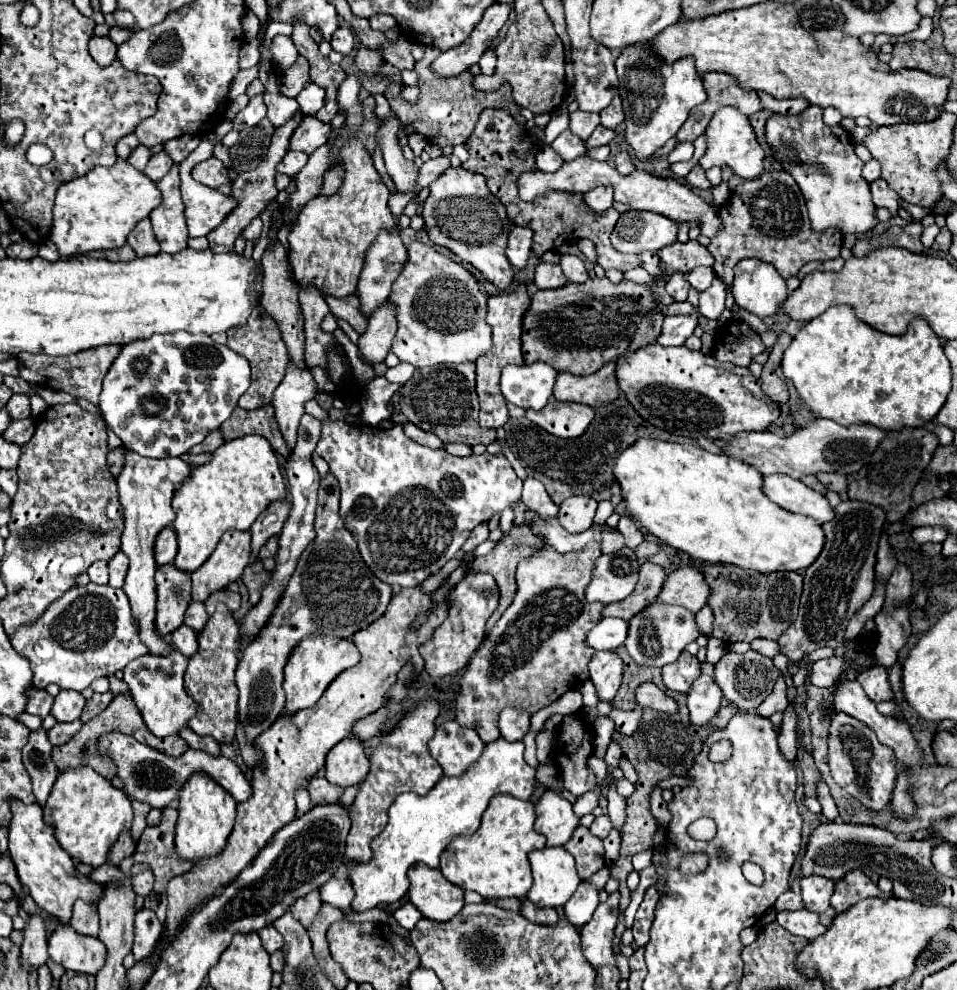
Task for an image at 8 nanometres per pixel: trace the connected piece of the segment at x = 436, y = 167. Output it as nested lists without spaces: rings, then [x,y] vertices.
[[[439,156],[435,160],[429,160],[421,166],[421,174],[419,174],[419,188],[429,186],[437,176],[441,176],[447,168],[449,168],[449,156]]]

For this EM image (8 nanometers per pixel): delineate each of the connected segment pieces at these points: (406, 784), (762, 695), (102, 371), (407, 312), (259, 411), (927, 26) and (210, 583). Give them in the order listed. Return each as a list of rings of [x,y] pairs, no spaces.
[[[423,700],[419,702],[419,706],[413,712],[407,712],[405,718],[397,724],[397,728],[393,728],[391,734],[381,736],[375,748],[365,746],[371,752],[371,770],[365,778],[365,782],[361,784],[361,790],[353,802],[353,806],[349,808],[351,814],[351,830],[347,836],[347,852],[345,852],[345,860],[349,862],[369,862],[373,858],[373,850],[371,850],[371,842],[381,834],[381,830],[387,824],[387,810],[393,804],[393,800],[403,794],[403,792],[415,792],[419,796],[425,796],[443,776],[441,766],[437,764],[437,760],[429,754],[427,750],[427,742],[433,738],[435,734],[435,718],[439,714],[439,704],[433,700]]]
[[[749,650],[747,654],[735,654],[735,652],[727,652],[717,664],[715,664],[715,682],[719,684],[719,688],[723,690],[725,698],[737,706],[739,710],[745,712],[753,712],[773,690],[777,678],[779,678],[781,670],[773,664],[771,658],[765,658],[753,650]]]
[[[97,346],[97,348],[89,348],[65,358],[51,358],[51,356],[43,356],[43,354],[29,354],[29,352],[21,352],[17,356],[19,360],[19,376],[23,380],[33,380],[39,386],[51,388],[51,390],[59,390],[59,392],[67,392],[75,398],[85,398],[91,404],[99,404],[99,394],[101,394],[101,382],[103,376],[107,374],[107,370],[111,368],[113,360],[119,356],[121,346]]]
[[[413,242],[409,248],[409,258],[399,280],[393,284],[389,300],[399,308],[399,328],[393,340],[391,352],[415,368],[435,366],[435,364],[463,364],[475,362],[481,354],[491,348],[491,326],[487,324],[487,294],[479,288],[479,282],[457,262],[437,252],[431,244]]]
[[[271,404],[255,408],[255,410],[243,410],[237,406],[233,410],[231,418],[219,426],[219,432],[223,434],[225,442],[247,436],[247,434],[259,434],[269,440],[275,454],[279,454],[283,458],[291,456],[291,448],[285,444],[285,438],[279,430]]]
[[[925,16],[921,22],[919,22],[919,28],[913,30],[911,34],[905,34],[901,36],[899,42],[907,42],[907,40],[925,40],[931,36],[931,30],[933,30],[933,20],[929,16]]]
[[[225,532],[223,540],[219,540],[215,552],[207,558],[207,562],[195,574],[191,574],[191,600],[205,602],[213,592],[227,588],[231,582],[237,582],[247,566],[249,554],[249,532]]]

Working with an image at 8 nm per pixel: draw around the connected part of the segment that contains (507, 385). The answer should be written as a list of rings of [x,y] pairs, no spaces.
[[[545,362],[531,366],[505,366],[501,372],[501,392],[507,402],[521,408],[541,410],[553,396],[557,370]]]

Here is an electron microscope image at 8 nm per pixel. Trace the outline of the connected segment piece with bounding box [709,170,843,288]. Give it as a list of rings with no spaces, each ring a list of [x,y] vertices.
[[[773,170],[755,180],[745,180],[731,192],[727,204],[719,208],[719,216],[725,222],[725,234],[711,240],[709,252],[715,258],[713,270],[727,288],[733,282],[733,266],[741,258],[753,256],[767,260],[789,280],[797,276],[799,268],[807,262],[837,258],[843,242],[843,236],[837,232],[811,232],[805,198],[789,172]]]

